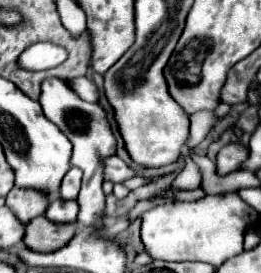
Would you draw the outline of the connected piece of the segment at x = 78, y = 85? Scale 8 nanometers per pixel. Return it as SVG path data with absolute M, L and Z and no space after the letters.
M77 77L75 81L71 81L69 83L69 87L79 95L79 99L83 99L83 101L91 101L91 103L95 103L97 101L97 87L93 85L93 81L91 79L87 79L87 77Z

